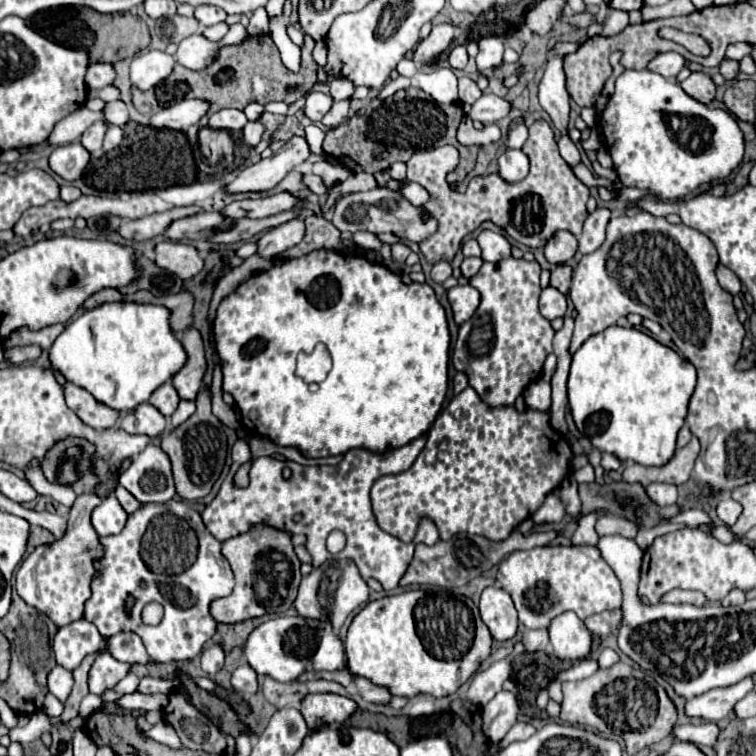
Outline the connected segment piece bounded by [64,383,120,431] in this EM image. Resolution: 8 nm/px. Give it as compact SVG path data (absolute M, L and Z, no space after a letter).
M72 383L64 385L64 395L66 395L66 403L68 407L90 427L102 431L108 429L112 425L116 425L116 421L120 419L120 413L116 409L110 409L104 403L98 403L86 389L76 387Z

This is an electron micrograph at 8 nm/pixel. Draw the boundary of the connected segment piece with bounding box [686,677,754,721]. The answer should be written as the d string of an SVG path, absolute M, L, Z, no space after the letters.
M746 677L744 681L724 689L710 689L708 693L702 693L700 697L694 697L686 703L686 715L702 717L704 721L722 721L732 713L734 705L752 691L752 687L752 677Z

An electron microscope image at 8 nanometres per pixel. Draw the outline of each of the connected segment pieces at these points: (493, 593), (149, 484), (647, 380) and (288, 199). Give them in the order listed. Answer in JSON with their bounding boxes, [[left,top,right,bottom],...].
[[478,587,518,641],[120,443,176,503],[568,327,696,465],[222,191,302,219]]

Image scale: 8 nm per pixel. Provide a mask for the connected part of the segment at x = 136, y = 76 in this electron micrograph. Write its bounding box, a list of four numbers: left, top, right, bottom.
[130,51,174,89]

